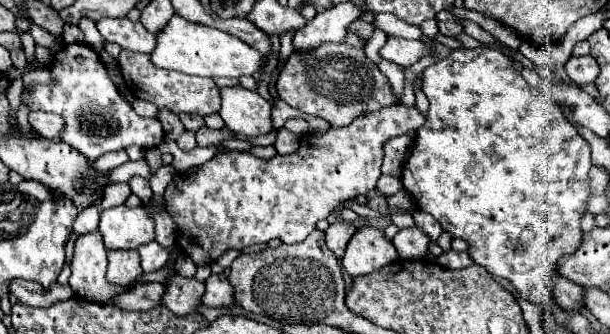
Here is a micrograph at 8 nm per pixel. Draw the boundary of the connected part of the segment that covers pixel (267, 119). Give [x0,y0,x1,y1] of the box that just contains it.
[221,85,271,137]

